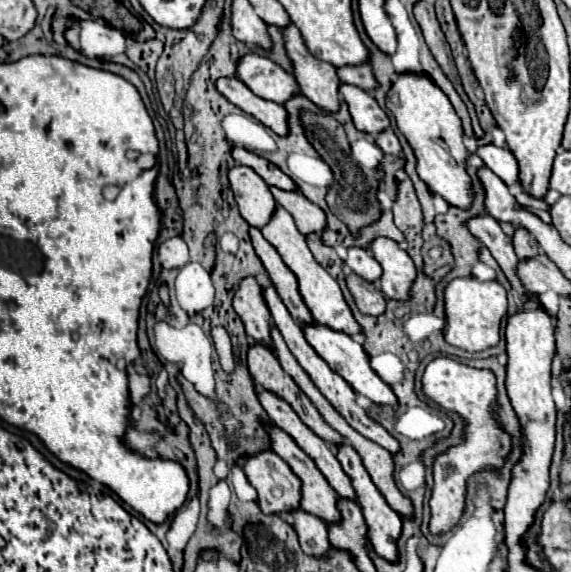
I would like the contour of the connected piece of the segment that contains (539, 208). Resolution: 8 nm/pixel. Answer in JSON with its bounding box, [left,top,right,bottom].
[512,189,552,223]

